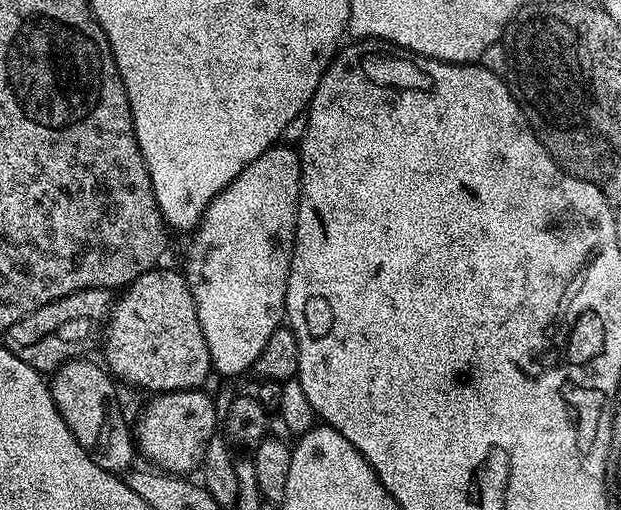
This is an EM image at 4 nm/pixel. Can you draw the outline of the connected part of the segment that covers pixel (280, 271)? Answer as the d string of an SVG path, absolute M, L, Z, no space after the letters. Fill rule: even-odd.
M276 143L265 150L246 173L237 175L209 203L199 221L198 229L190 238L185 276L197 307L197 319L209 347L211 368L223 377L235 377L252 368L255 360L265 351L269 335L280 328L287 308L287 280L291 270L291 256L295 246L295 224L299 218L299 188L303 172L299 154L286 143Z

